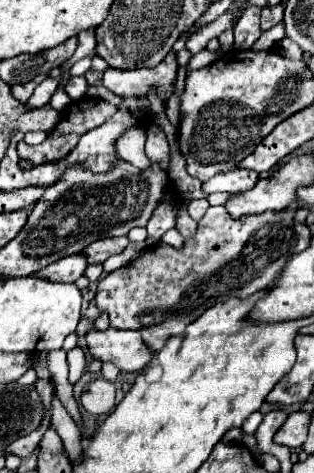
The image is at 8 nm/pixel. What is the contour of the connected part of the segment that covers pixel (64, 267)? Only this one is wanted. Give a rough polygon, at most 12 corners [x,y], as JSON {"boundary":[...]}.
{"boundary":[[74,254],[36,272],[48,280],[76,282],[88,266]]}

